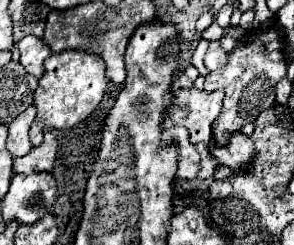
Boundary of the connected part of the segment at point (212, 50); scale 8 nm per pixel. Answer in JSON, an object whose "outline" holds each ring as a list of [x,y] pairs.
{"outline":[[[213,41],[213,43],[209,43],[209,49],[207,49],[207,53],[205,53],[205,67],[207,67],[209,71],[217,71],[217,69],[225,67],[227,57],[229,57],[229,53],[223,51],[221,43],[219,43],[219,41]]]}

